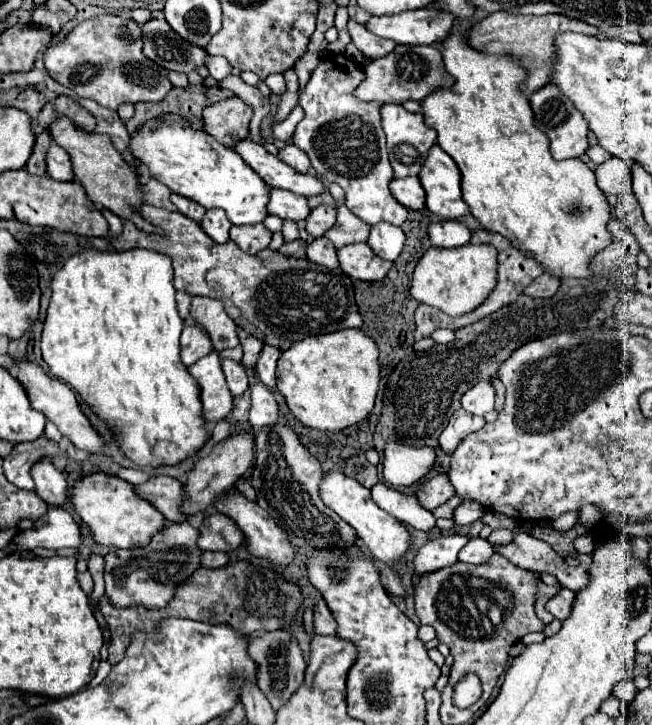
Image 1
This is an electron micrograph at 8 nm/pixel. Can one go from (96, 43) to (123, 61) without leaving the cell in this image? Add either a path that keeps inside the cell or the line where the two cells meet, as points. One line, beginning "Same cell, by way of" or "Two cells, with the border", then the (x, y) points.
Same cell, by way of (111, 52)

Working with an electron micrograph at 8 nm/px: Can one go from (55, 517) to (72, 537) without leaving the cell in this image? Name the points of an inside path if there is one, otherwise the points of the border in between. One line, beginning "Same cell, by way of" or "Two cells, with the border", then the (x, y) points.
Same cell, by way of (64, 527)

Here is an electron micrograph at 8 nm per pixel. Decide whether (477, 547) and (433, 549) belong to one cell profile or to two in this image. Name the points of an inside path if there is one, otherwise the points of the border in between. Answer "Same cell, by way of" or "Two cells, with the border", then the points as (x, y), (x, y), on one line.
Two cells, with the border (458, 561), (459, 553), (461, 553), (462, 548), (466, 546), (469, 540)

